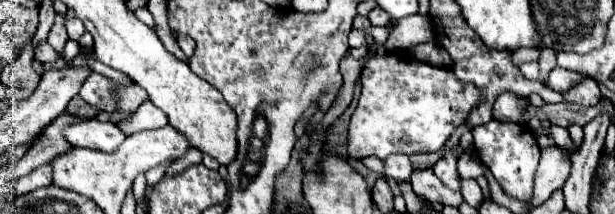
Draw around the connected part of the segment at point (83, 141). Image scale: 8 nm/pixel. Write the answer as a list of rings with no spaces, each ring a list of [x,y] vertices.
[[[98,118],[74,122],[74,124],[66,126],[66,130],[62,134],[72,146],[106,150],[106,152],[114,152],[116,146],[122,144],[126,138],[116,124],[100,122]]]

